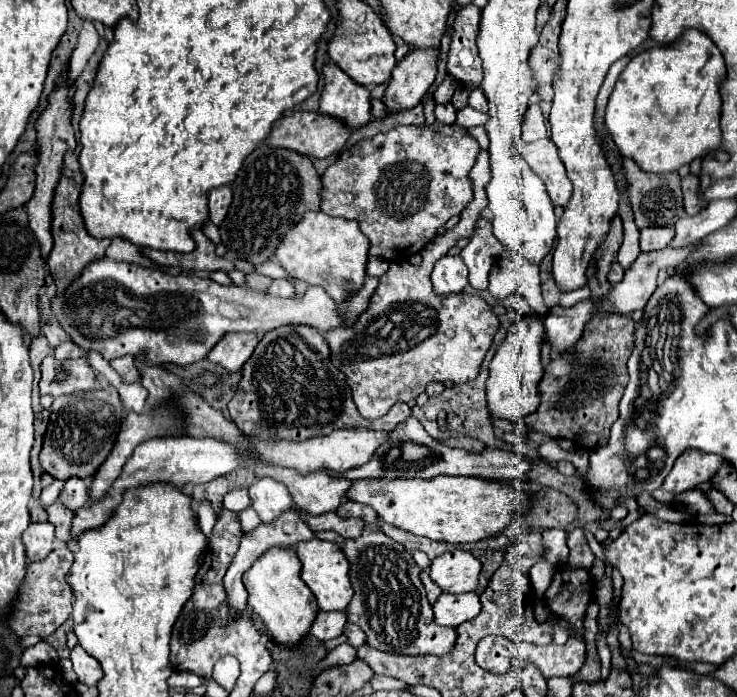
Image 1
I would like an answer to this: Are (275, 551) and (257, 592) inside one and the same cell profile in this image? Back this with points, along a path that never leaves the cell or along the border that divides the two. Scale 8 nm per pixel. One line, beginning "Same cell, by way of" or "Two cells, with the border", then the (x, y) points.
Same cell, by way of (267, 572)

